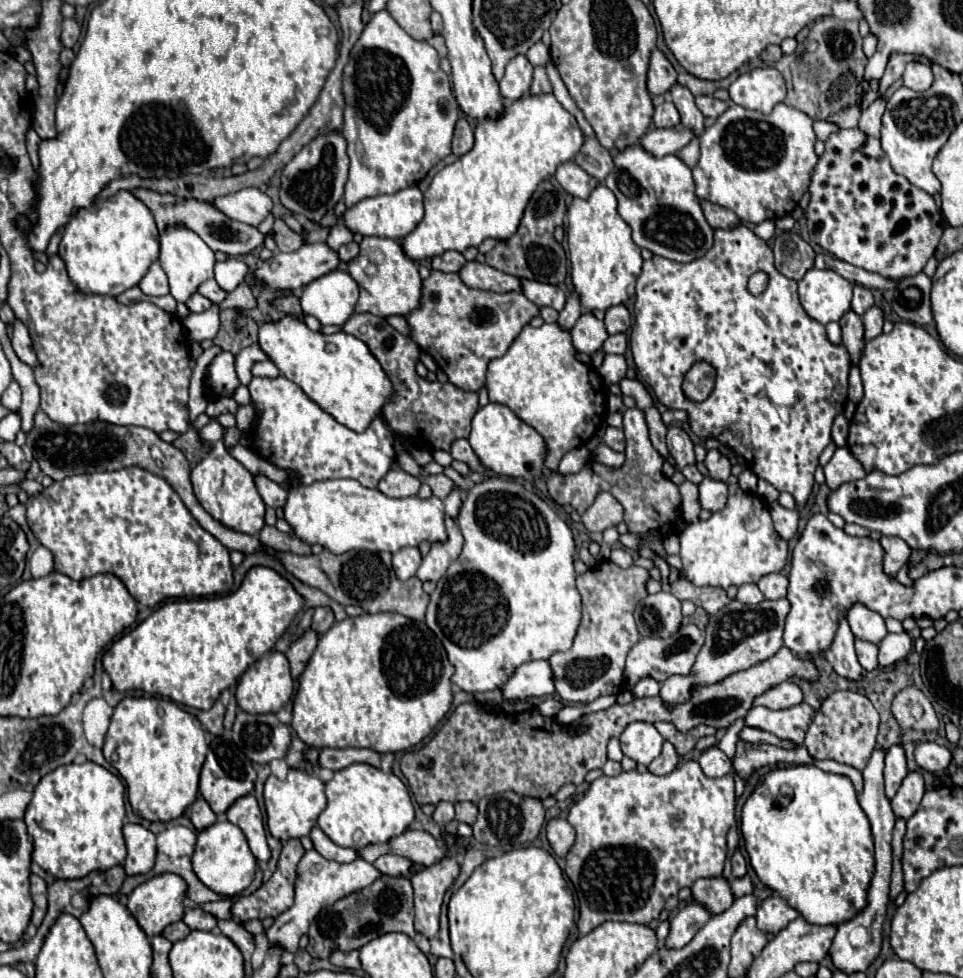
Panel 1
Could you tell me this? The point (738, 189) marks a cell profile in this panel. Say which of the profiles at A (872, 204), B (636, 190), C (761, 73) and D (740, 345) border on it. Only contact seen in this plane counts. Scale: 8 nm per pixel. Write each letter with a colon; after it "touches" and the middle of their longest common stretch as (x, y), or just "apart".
A: touches (812, 174)
B: touches (694, 185)
C: touches (755, 109)
D: touches (746, 224)

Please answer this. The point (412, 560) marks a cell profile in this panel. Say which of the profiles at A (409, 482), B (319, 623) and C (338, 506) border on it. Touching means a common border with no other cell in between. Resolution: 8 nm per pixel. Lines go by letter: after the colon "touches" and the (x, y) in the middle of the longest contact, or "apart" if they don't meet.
A: apart
B: apart
C: touches (404, 547)

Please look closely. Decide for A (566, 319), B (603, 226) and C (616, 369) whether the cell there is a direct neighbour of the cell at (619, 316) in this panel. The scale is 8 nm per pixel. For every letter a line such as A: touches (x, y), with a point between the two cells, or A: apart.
A: apart
B: touches (615, 305)
C: apart

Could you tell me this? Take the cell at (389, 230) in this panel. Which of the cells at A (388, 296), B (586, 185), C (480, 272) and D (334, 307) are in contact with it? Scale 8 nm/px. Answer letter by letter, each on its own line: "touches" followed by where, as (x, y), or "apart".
A: touches (382, 237)
B: apart
C: apart
D: apart

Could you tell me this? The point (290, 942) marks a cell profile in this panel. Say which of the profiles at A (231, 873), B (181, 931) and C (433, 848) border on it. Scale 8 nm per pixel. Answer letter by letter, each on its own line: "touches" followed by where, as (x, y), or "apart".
A: apart
B: apart
C: touches (366, 860)

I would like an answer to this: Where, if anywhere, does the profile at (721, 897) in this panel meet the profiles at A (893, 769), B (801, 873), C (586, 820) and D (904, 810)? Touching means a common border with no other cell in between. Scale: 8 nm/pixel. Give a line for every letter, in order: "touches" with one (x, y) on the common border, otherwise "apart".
A: apart
B: apart
C: touches (705, 878)
D: apart

